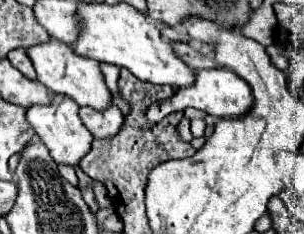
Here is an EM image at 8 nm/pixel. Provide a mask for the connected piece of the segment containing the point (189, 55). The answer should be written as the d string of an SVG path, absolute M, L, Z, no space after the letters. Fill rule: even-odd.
M175 43L173 47L175 47L177 55L179 55L189 67L193 67L193 69L219 67L219 65L215 63L213 57L209 57L209 55L201 55L201 53L197 51L197 47L193 47L193 45L187 45L187 43Z

